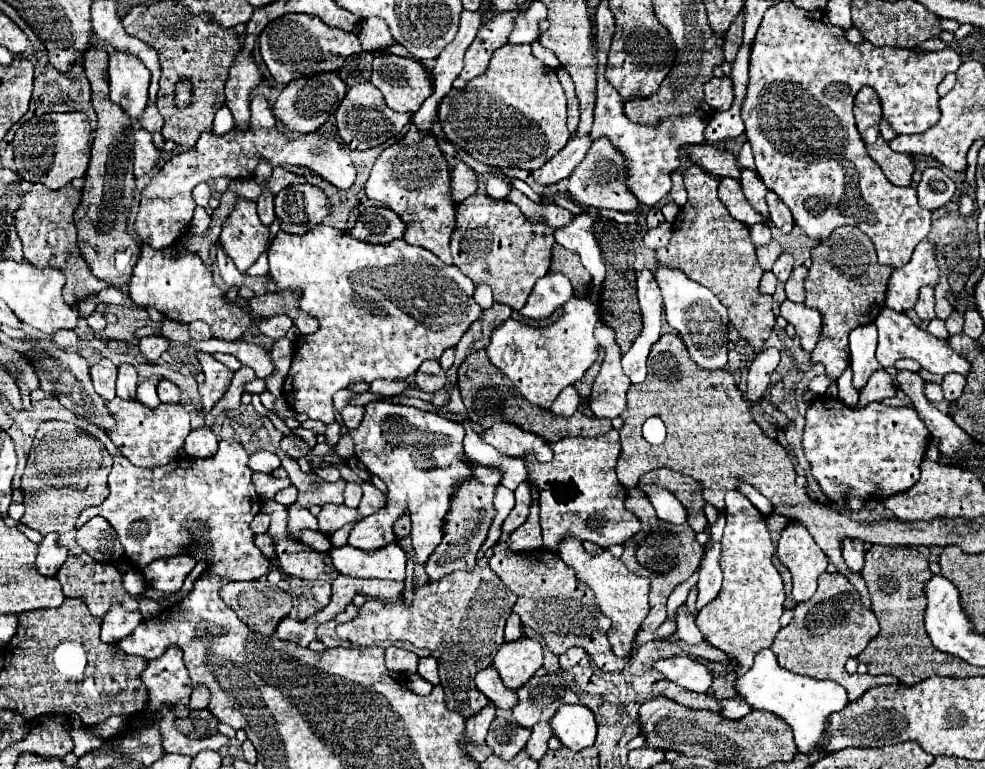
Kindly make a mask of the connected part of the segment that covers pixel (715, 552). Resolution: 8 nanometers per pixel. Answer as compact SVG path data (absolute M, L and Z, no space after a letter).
M719 512L719 518L715 524L709 526L709 546L703 552L701 566L699 566L699 582L697 582L697 610L701 610L705 604L709 604L721 588L721 536L725 528L725 514Z

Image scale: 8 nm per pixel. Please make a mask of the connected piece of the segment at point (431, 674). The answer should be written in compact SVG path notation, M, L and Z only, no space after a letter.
M421 658L419 660L419 668L417 668L417 672L427 680L427 682L431 682L433 686L437 686L439 684L439 676L437 676L437 660L435 658Z

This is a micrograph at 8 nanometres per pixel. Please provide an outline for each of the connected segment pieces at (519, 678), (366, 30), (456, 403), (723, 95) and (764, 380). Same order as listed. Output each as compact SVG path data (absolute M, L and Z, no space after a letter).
M533 638L505 642L493 658L493 668L511 690L521 688L543 664L543 648Z
M375 16L363 20L361 30L359 30L359 42L363 50L371 54L387 54L387 50L395 44L389 34L387 24Z
M447 385L447 392L449 392L449 402L443 408L443 412L457 412L461 418L467 418L467 412L465 412L465 406L461 402L461 394L459 394L459 388L457 385Z
M729 76L709 80L705 84L705 102L715 110L727 110L733 104L733 82Z
M767 348L759 352L749 366L749 390L747 390L747 400L759 400L769 384L771 372L779 364L779 350L777 348Z

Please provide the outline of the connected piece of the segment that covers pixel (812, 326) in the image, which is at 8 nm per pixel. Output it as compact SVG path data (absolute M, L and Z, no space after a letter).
M785 300L781 304L781 316L795 326L797 336L801 340L801 346L805 350L813 350L817 340L819 340L819 332L821 332L821 316L817 310L807 308L803 304L795 304L791 300Z

